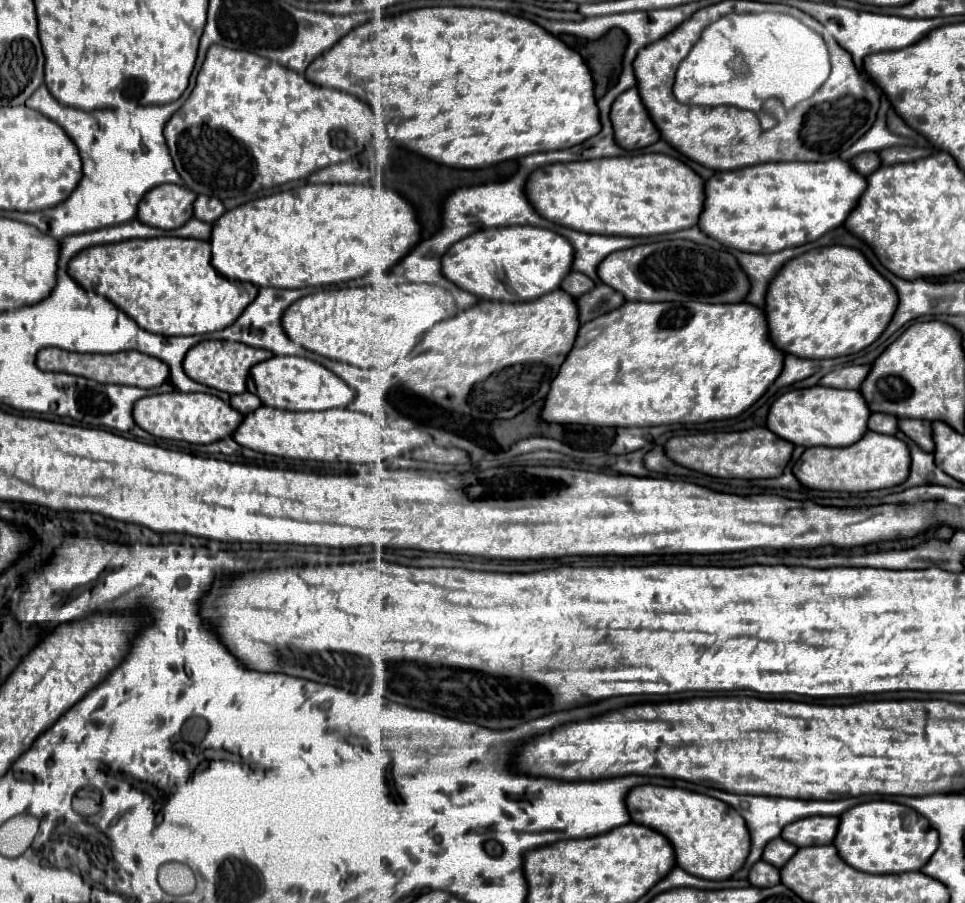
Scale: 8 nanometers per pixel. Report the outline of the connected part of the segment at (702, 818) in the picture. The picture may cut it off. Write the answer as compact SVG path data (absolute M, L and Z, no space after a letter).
M636 786L626 796L626 806L632 820L666 836L674 848L676 864L692 876L706 880L730 878L750 852L750 836L744 818L728 804L680 788L666 786Z

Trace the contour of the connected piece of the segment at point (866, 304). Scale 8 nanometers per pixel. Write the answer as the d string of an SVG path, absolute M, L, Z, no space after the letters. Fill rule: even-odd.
M826 246L814 248L786 262L784 268L774 276L772 284L766 292L764 314L768 320L768 334L772 344L784 354L794 354L798 358L822 360L822 358L838 358L860 352L870 346L888 326L892 312L896 308L896 292L892 292L892 284L884 280L866 260L866 256L848 246Z

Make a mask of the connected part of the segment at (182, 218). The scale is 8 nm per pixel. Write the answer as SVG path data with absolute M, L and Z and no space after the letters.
M174 184L156 186L148 190L140 200L136 218L154 228L174 230L182 226L188 218L192 218L194 198L196 194L192 194L188 188L182 186Z

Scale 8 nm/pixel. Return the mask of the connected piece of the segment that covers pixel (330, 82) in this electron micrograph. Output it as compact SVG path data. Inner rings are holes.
M442 6L442 8L408 10L408 12L402 12L394 18L374 14L374 18L370 22L352 28L352 32L342 36L342 40L338 40L328 52L318 56L306 68L304 76L306 76L306 80L312 80L312 84L348 92L348 94L360 98L362 102L366 102L368 106L375 106L384 110L386 121L383 119L379 122L376 116L376 130L377 126L382 126L386 133L386 128L388 128L388 136L398 146L408 148L410 152L416 152L416 154L432 160L436 164L444 164L444 166L450 166L450 168L468 168L468 170L486 168L486 166L500 164L504 160L514 160L514 158L536 154L536 152L564 150L564 148L572 148L576 144L582 144L584 140L588 140L590 136L600 132L598 108L596 108L596 100L594 100L594 82L592 82L592 74L590 74L588 66L584 64L582 56L578 52L574 52L572 48L568 48L562 40L558 40L550 32L544 32L544 28L540 28L538 24L534 24L530 20L524 20L524 18L516 18L516 16L500 12L500 10ZM472 140L494 140L494 142L490 142L490 146L484 148L484 144L472 144Z

